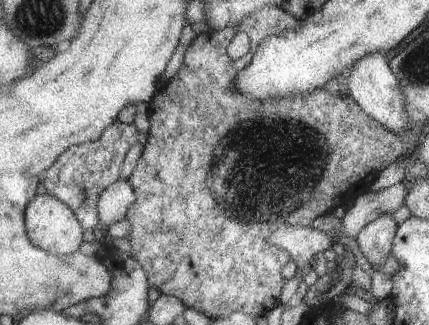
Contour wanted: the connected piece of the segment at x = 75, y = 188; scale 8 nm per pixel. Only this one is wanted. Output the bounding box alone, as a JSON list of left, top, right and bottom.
[43,120,139,230]

